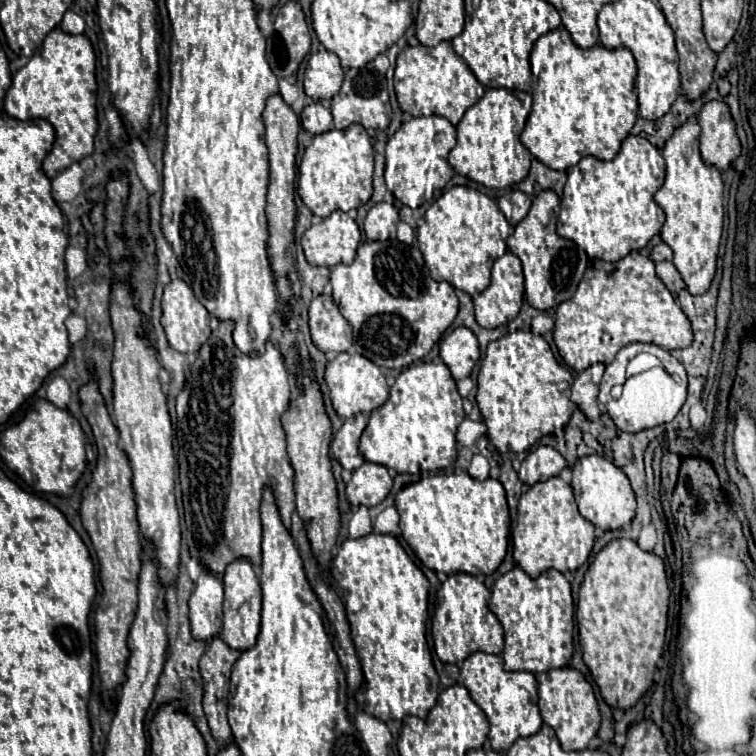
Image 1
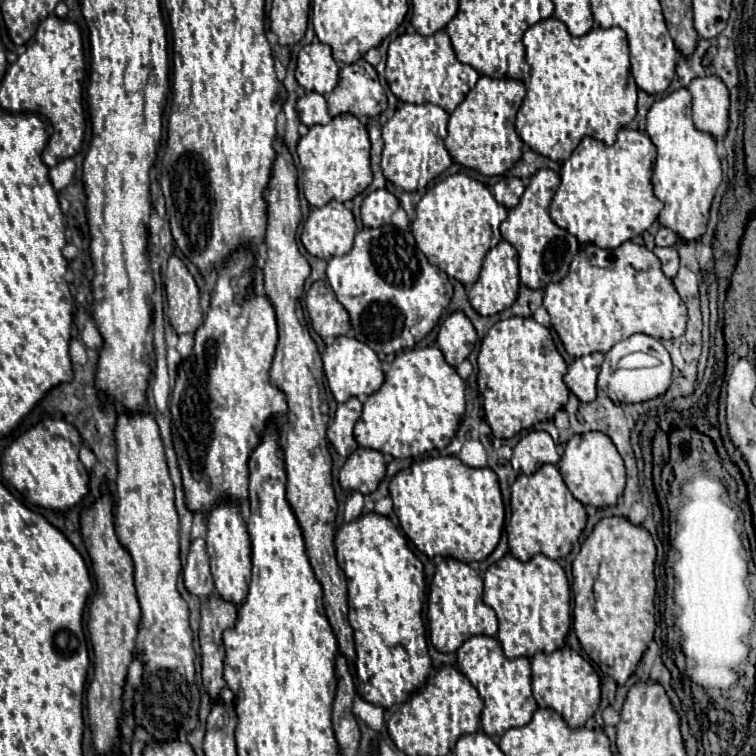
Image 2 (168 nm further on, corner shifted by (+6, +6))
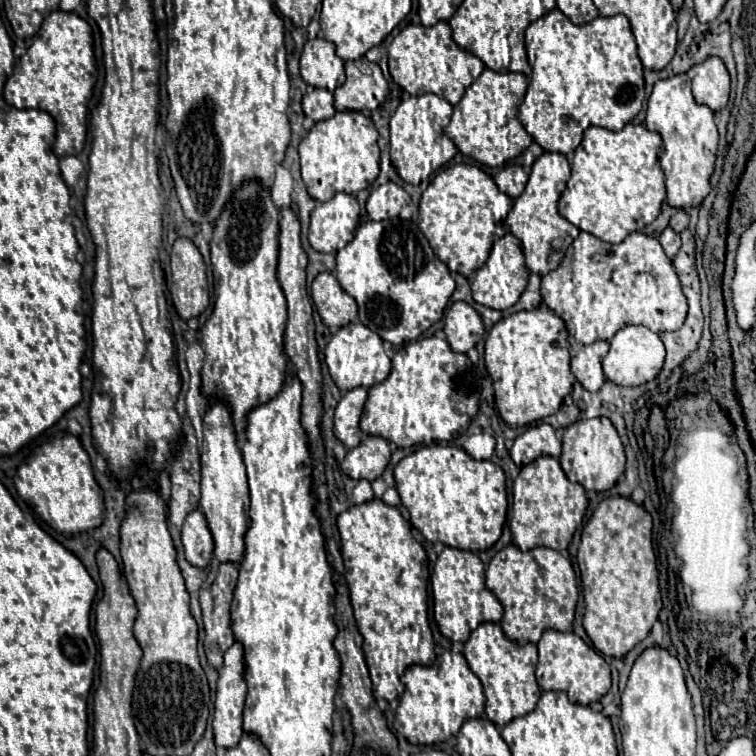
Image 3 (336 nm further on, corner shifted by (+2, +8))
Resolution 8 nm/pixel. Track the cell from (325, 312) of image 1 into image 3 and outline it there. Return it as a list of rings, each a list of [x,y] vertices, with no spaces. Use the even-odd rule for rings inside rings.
[[[321,272],[311,284],[311,298],[325,326],[331,330],[357,320],[357,302],[349,296],[331,272]]]

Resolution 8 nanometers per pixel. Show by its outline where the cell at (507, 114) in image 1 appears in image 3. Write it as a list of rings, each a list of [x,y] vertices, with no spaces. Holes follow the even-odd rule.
[[[485,68],[481,76],[465,90],[461,102],[455,106],[445,134],[455,142],[455,146],[473,160],[487,166],[503,166],[505,162],[517,158],[533,138],[521,126],[517,112],[527,90],[527,78],[517,72],[499,74]]]

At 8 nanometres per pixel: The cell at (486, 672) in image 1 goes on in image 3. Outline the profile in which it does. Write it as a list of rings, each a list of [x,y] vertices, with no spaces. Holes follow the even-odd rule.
[[[487,622],[471,632],[469,640],[465,642],[463,654],[465,654],[471,670],[479,676],[479,680],[483,684],[485,698],[487,698],[485,714],[495,726],[503,728],[513,718],[525,716],[527,712],[531,712],[535,708],[535,704],[541,696],[541,688],[535,682],[537,644],[527,642],[527,644],[519,646],[519,642],[515,642],[503,634],[499,624]]]

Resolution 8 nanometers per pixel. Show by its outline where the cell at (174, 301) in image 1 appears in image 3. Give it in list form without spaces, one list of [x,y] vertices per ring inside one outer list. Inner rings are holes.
[[[177,238],[171,250],[171,298],[183,320],[197,318],[209,304],[207,266],[189,238]]]

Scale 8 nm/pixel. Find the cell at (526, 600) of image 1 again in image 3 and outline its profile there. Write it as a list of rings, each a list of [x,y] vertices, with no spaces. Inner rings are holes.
[[[509,544],[489,562],[485,584],[503,604],[505,614],[501,618],[501,628],[511,640],[527,644],[537,642],[545,628],[571,628],[579,590],[573,564],[561,552],[543,546],[523,552],[515,544]]]

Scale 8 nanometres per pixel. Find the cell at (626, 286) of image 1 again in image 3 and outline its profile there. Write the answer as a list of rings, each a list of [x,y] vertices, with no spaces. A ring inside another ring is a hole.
[[[581,232],[571,248],[567,248],[557,270],[541,276],[541,296],[543,302],[567,320],[567,330],[581,344],[593,344],[595,340],[611,340],[613,334],[627,324],[643,324],[653,332],[677,330],[683,326],[687,316],[687,298],[683,296],[677,272],[663,252],[657,238],[633,232],[621,244],[607,244],[589,232]]]

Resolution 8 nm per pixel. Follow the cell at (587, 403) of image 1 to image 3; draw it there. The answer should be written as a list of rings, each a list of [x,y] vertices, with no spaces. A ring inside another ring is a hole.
[[[599,340],[599,342],[593,342],[589,346],[583,346],[571,358],[571,372],[573,372],[573,376],[589,392],[597,392],[603,386],[603,382],[605,382],[601,360],[607,356],[607,352],[609,352],[609,344]]]

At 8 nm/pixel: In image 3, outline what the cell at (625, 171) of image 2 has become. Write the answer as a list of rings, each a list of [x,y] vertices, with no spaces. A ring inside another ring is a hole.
[[[629,122],[619,132],[601,126],[587,128],[583,134],[583,142],[577,146],[571,162],[571,178],[559,198],[559,214],[575,224],[579,230],[595,234],[609,244],[621,244],[631,232],[643,230],[659,216],[661,204],[665,200],[665,174],[659,164],[661,146],[661,136],[647,130],[643,124]]]

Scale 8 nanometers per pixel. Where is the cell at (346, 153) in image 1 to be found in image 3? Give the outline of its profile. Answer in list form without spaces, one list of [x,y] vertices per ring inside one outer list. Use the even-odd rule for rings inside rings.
[[[335,112],[335,116],[317,122],[299,144],[301,178],[311,198],[325,202],[337,192],[357,194],[379,176],[377,128],[361,112]]]

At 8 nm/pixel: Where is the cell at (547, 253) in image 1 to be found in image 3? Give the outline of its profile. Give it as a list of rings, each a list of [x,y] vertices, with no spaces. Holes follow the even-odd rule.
[[[543,152],[533,162],[529,182],[527,182],[523,194],[515,200],[515,204],[507,216],[507,226],[509,226],[511,234],[515,234],[521,240],[523,252],[525,252],[525,262],[527,262],[529,270],[533,270],[533,272],[547,274],[547,272],[555,270],[561,264],[571,242],[579,236],[579,228],[573,226],[569,220],[565,220],[557,212],[557,202],[559,202],[561,192],[565,190],[569,174],[571,174],[571,166],[563,154]]]

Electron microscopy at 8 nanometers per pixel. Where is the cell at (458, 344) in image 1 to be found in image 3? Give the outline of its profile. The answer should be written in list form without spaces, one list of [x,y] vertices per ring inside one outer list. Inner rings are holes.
[[[453,302],[445,314],[445,334],[453,352],[467,352],[483,336],[483,320],[475,308],[463,302]]]

